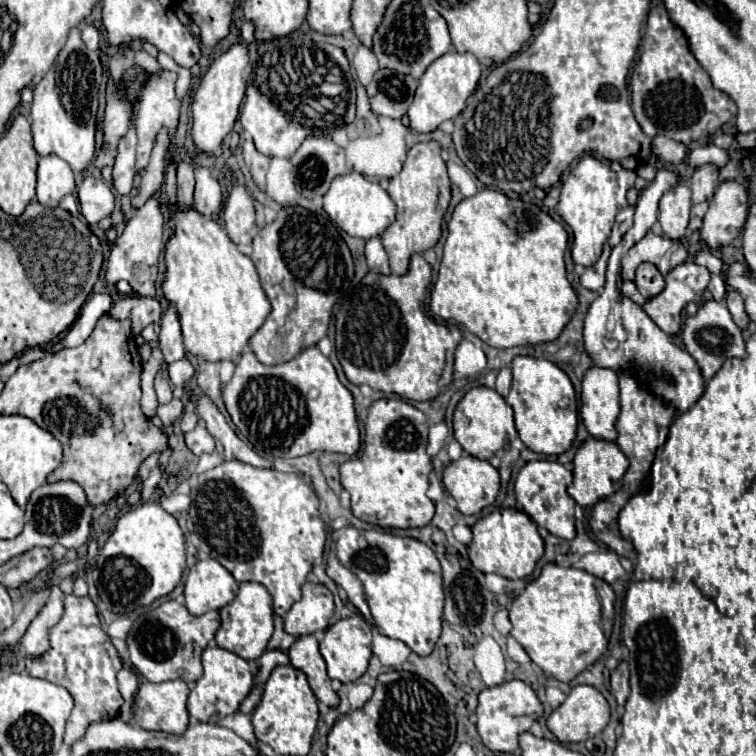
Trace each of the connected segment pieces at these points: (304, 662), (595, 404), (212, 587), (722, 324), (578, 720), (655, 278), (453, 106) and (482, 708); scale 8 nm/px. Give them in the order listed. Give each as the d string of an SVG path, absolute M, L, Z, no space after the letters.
M302 636L292 644L288 654L292 666L300 668L308 676L314 696L328 708L336 708L340 698L330 686L332 680L326 674L326 662L318 650L318 640L314 636Z
M592 366L582 382L582 408L580 416L588 434L596 440L616 442L618 404L618 376L606 368Z
M214 558L198 560L186 576L186 608L194 616L202 616L210 610L220 610L230 604L238 594L238 582L234 576Z
M704 300L694 316L686 316L684 326L680 330L680 336L682 336L684 348L698 362L700 372L702 372L702 376L706 380L710 380L720 370L724 360L728 360L728 358L744 358L746 356L742 330L734 324L734 320L732 320L732 316L730 316L724 302Z
M574 686L566 702L558 706L546 726L562 742L584 742L600 734L610 720L610 706L594 686Z
M640 264L636 270L634 282L646 300L654 298L656 294L660 294L664 290L664 276L652 264Z
M452 50L440 56L440 60L436 60L436 64L432 64L432 68L428 68L428 72L424 72L424 76L420 78L414 102L408 108L410 128L416 132L432 132L438 128L440 122L456 118L466 108L468 96L476 90L480 74L482 74L480 62L470 52L458 54Z
M510 680L492 688L484 688L480 692L478 698L478 708L476 708L476 716L478 716L478 734L484 742L486 748L494 750L494 752L506 752L512 754L518 750L518 736L522 732L528 732L530 726L544 714L542 702L538 700L536 692L524 684L522 680Z

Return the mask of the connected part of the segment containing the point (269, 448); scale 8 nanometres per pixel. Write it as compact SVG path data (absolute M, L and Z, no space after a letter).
M316 346L278 366L264 366L252 352L244 352L222 398L232 422L264 458L296 458L318 450L352 456L360 450L354 398Z

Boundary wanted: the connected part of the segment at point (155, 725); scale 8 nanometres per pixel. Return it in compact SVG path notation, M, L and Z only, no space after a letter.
M170 680L162 684L142 682L134 696L134 722L144 730L162 730L168 734L182 734L188 728L188 684L184 680Z

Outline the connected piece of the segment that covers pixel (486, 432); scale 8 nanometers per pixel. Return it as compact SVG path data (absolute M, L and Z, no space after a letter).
M478 386L472 388L456 406L454 410L454 438L460 442L466 454L480 458L480 460L490 460L496 452L508 446L512 438L518 436L514 428L514 418L512 418L512 408L506 404L506 400L492 388Z

